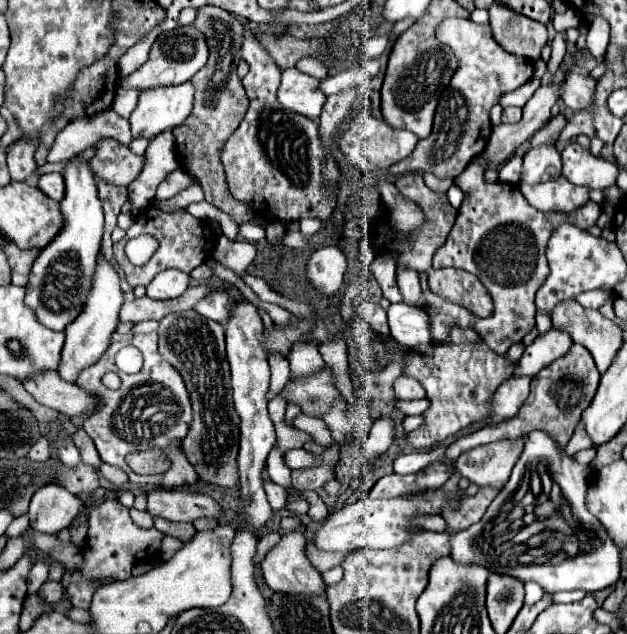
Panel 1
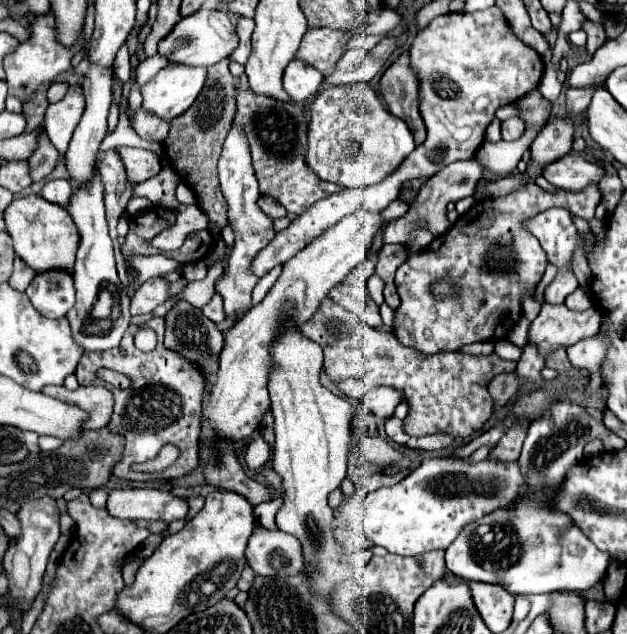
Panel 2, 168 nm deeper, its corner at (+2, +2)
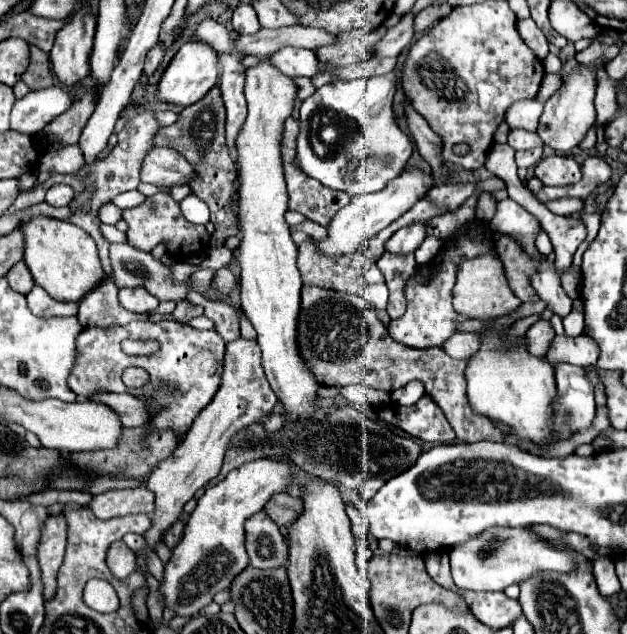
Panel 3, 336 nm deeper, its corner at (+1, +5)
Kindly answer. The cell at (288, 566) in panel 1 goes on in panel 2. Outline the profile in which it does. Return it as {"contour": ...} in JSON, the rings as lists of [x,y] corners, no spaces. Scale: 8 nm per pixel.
{"contour":[[[256,529],[248,541],[246,559],[262,577],[290,577],[304,571],[300,541],[278,529]]]}

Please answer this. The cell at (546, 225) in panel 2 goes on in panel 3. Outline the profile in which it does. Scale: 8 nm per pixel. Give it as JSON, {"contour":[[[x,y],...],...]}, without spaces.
{"contour":[[[511,198],[501,200],[497,204],[497,214],[489,222],[489,226],[491,226],[493,232],[505,232],[505,234],[521,236],[523,250],[534,258],[541,257],[535,246],[539,222],[533,214],[529,214],[515,200],[511,200]]]}

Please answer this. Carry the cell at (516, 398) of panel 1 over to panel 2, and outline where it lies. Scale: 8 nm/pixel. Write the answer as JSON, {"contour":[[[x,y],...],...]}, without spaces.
{"contour":[[[526,345],[522,349],[522,357],[518,361],[518,367],[516,367],[516,373],[530,379],[530,381],[536,381],[540,383],[542,377],[540,377],[540,371],[544,369],[544,359],[538,355],[538,349],[534,345]]]}

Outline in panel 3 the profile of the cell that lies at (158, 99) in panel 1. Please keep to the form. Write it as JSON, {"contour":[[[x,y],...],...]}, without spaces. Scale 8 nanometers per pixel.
{"contour":[[[185,42],[159,80],[159,86],[157,86],[159,100],[181,104],[181,106],[191,106],[197,100],[201,100],[217,84],[217,76],[219,76],[217,52],[211,46],[205,46],[203,42]]]}

